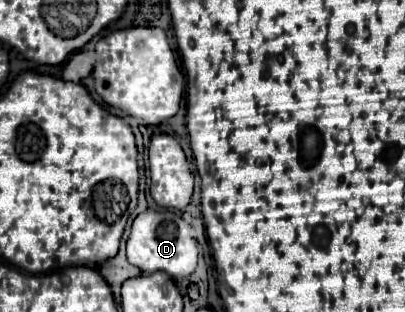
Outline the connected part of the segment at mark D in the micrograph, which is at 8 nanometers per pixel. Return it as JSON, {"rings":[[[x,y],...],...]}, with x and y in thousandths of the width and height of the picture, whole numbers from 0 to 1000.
{"rings":[[[356,676],[346,683],[331,715],[321,760],[311,772],[316,837],[351,862],[351,875],[385,875],[410,869],[425,894],[464,888],[484,862],[489,830],[489,779],[474,753],[474,728],[430,676]]]}

